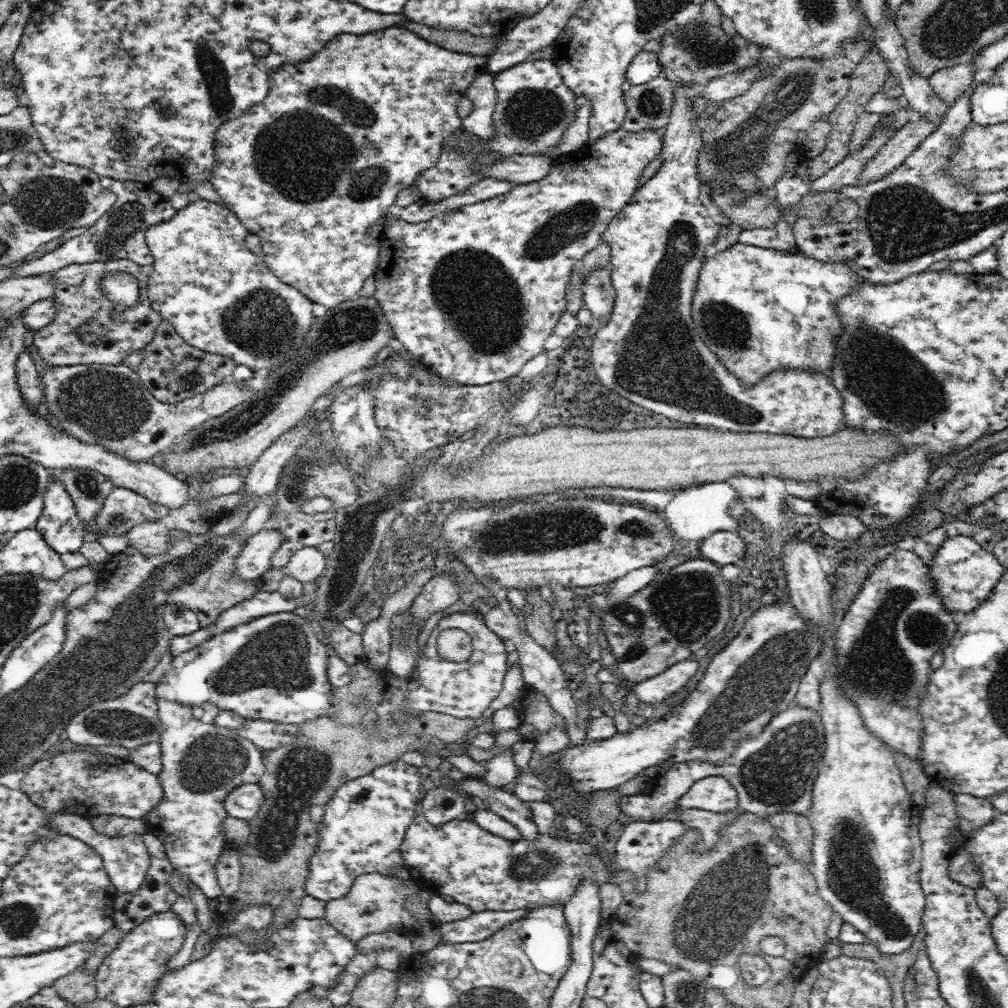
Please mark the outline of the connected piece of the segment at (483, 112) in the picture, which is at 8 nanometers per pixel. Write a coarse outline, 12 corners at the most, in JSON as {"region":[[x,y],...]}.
{"region":[[480,74],[466,99],[474,109],[463,128],[482,141],[496,136],[494,74]]}

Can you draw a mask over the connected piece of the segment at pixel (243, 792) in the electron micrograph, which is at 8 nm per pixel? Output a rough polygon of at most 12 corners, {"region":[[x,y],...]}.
{"region":[[258,783],[241,784],[224,797],[227,816],[248,821],[264,799]]}

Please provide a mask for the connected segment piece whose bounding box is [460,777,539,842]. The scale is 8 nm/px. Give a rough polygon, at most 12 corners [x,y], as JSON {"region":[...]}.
{"region":[[476,777],[460,789],[514,825],[532,842],[539,830],[528,803]]}

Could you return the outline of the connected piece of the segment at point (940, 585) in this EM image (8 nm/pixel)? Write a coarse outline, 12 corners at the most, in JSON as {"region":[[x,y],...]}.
{"region":[[949,536],[927,567],[950,613],[976,611],[1005,574],[973,538]]}

